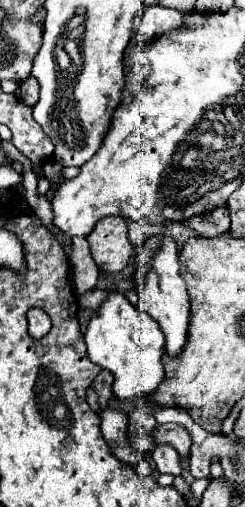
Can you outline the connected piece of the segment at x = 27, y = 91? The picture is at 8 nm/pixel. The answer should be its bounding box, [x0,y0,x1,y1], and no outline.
[17,77,39,105]

